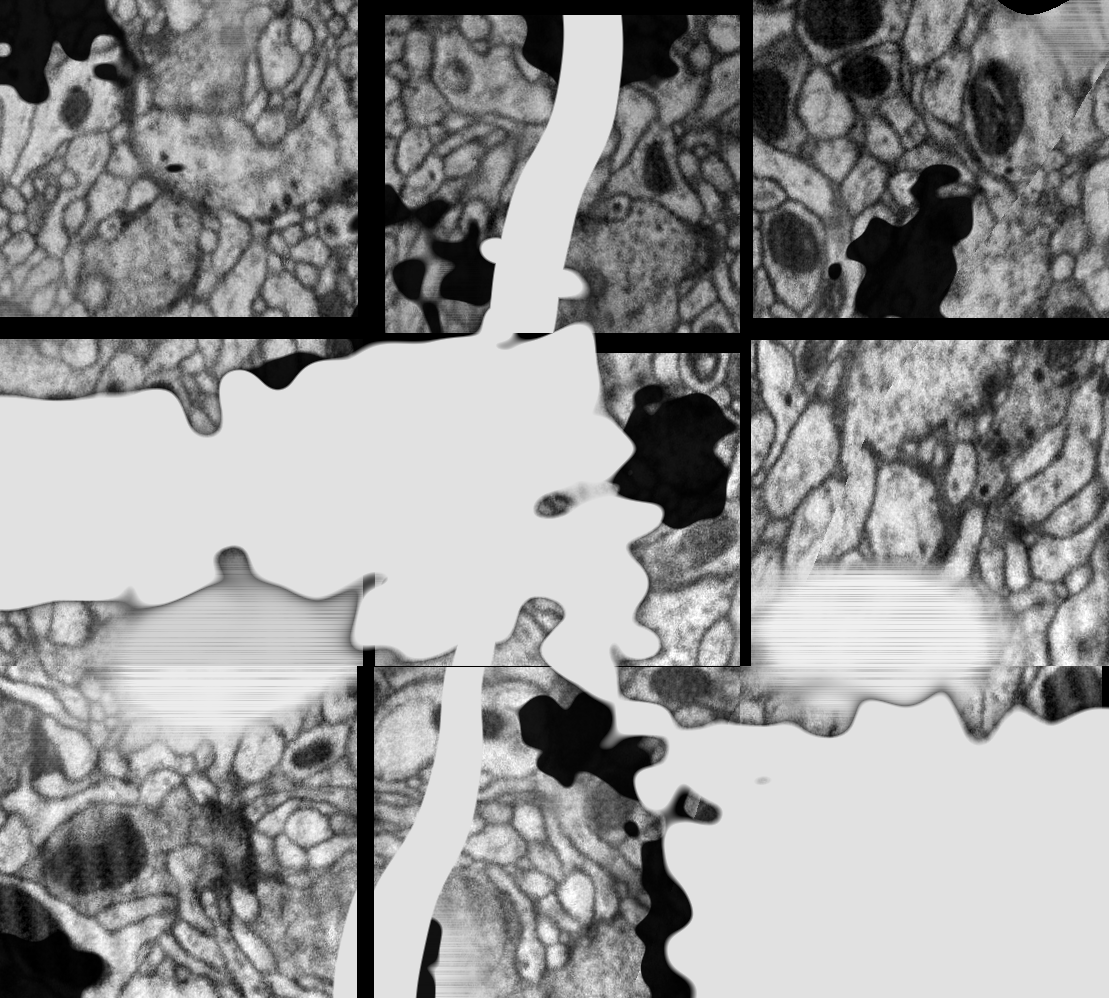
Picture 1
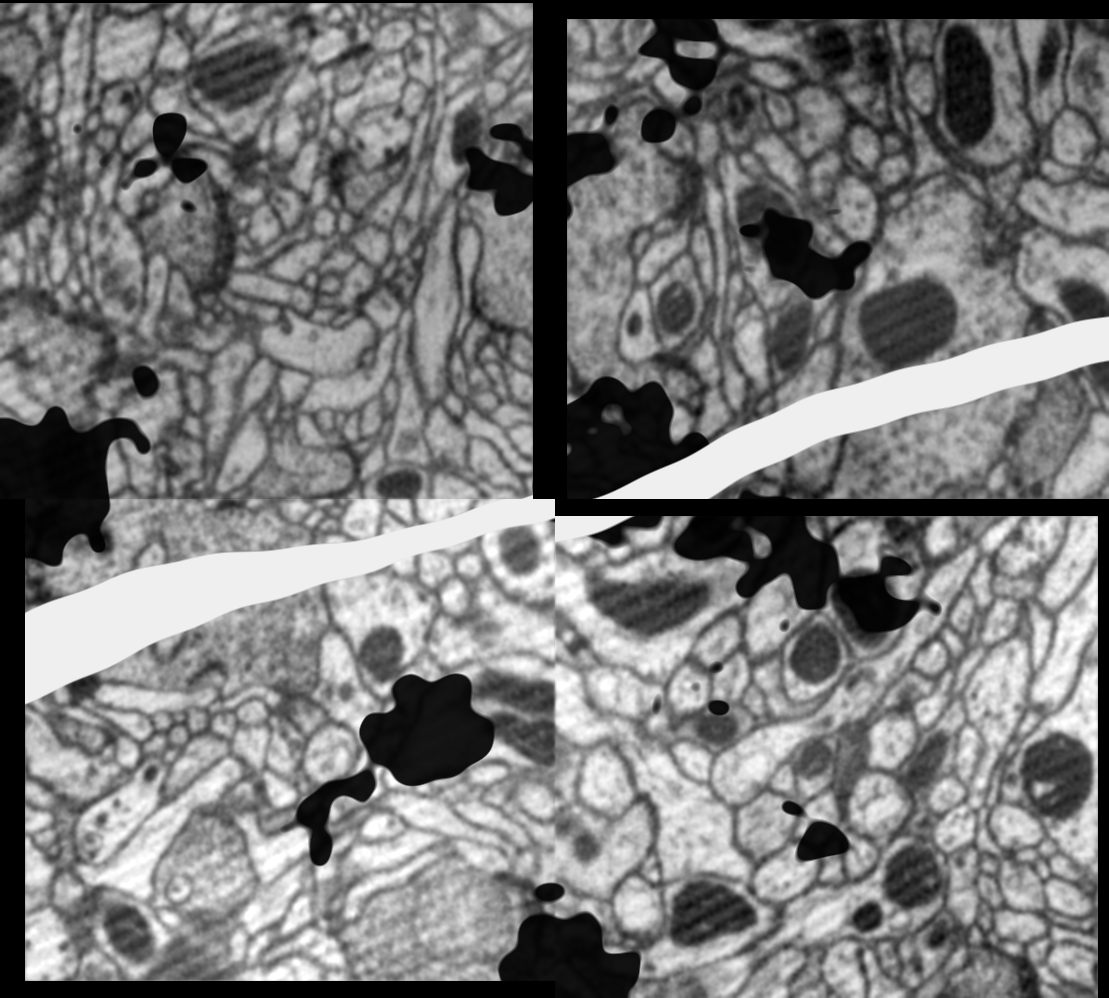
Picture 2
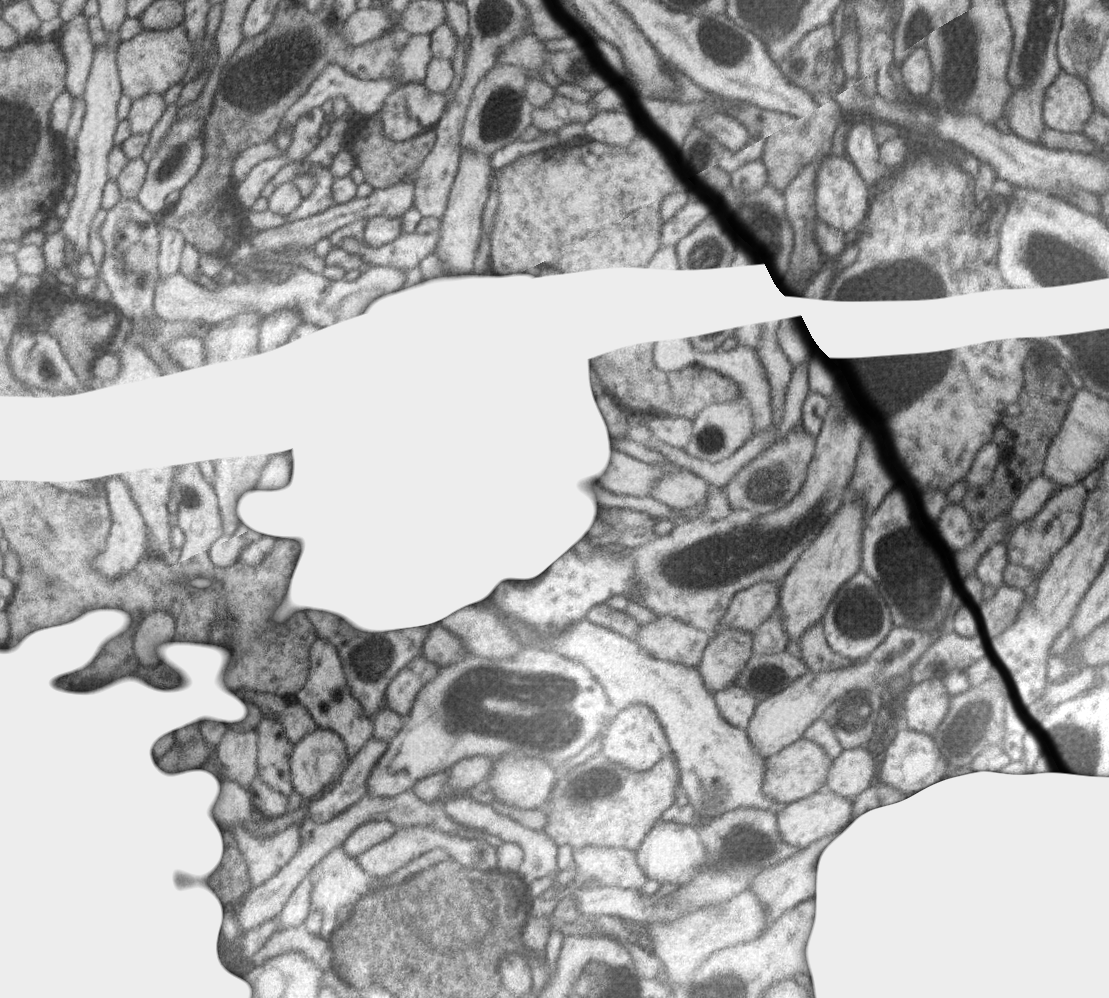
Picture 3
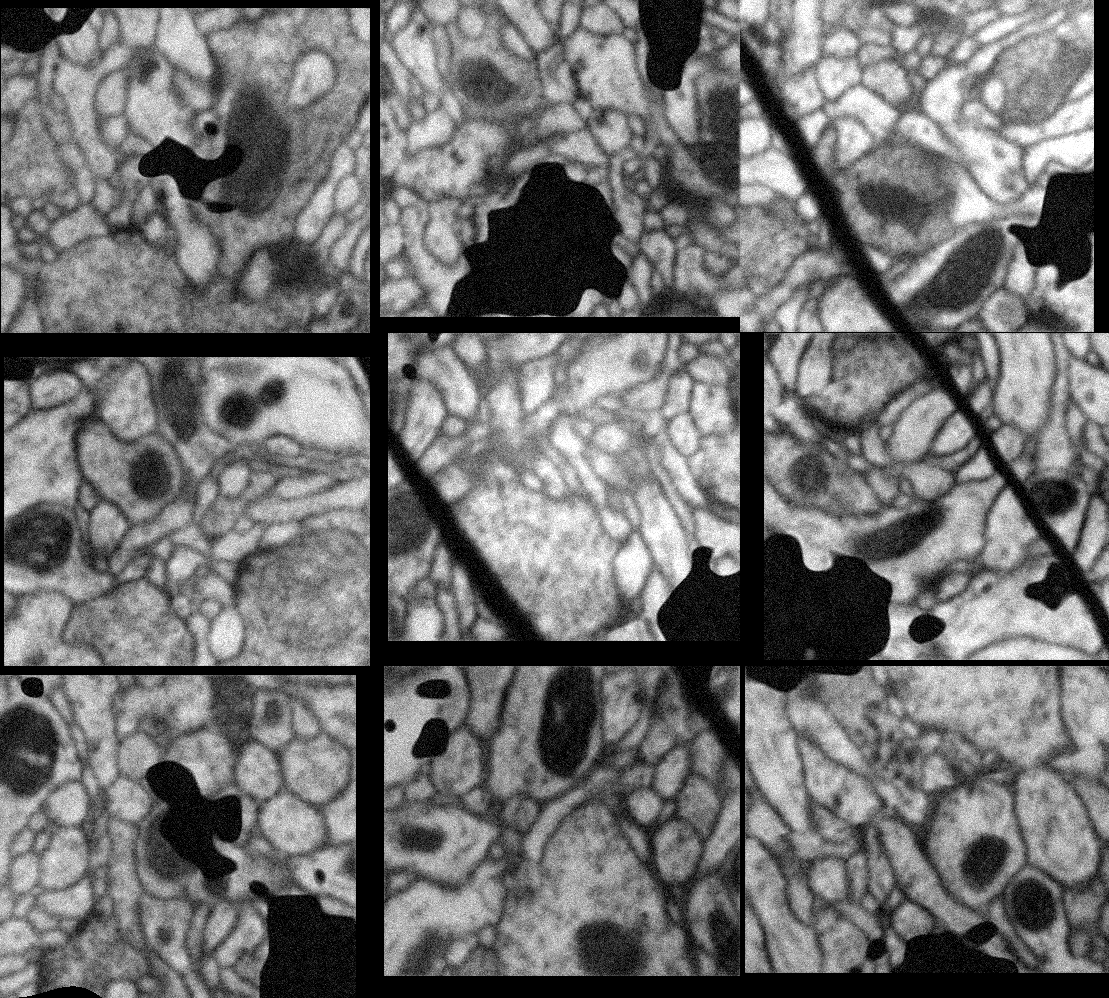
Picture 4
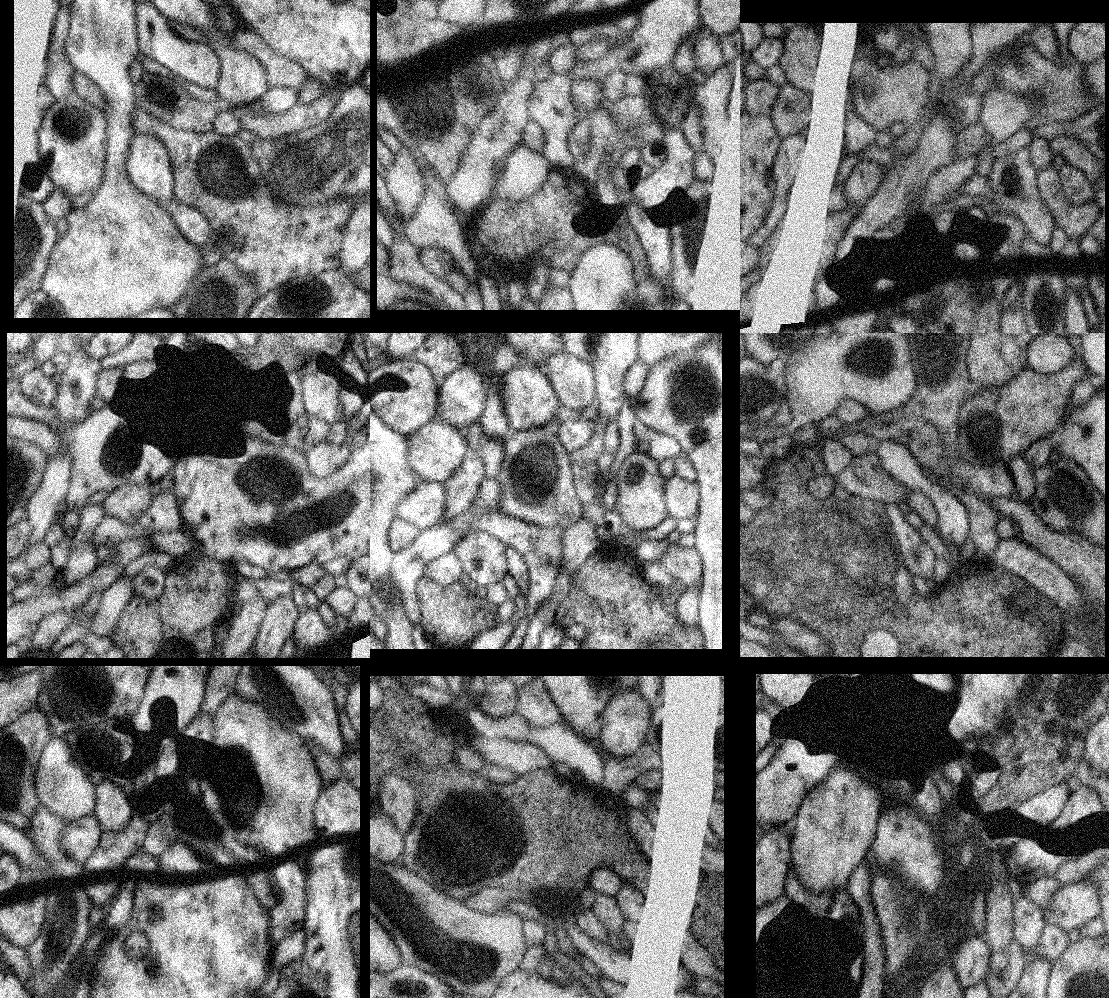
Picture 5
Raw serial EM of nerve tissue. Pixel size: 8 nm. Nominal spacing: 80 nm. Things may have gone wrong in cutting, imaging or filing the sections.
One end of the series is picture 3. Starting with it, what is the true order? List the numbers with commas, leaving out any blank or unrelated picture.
3, 2, 4, 1, 5

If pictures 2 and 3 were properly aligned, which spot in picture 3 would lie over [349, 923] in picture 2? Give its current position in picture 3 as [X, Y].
[340, 927]

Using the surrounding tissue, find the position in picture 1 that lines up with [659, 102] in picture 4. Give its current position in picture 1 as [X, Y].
[44, 117]

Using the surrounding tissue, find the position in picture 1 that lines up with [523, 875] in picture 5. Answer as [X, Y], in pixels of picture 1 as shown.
[144, 888]

